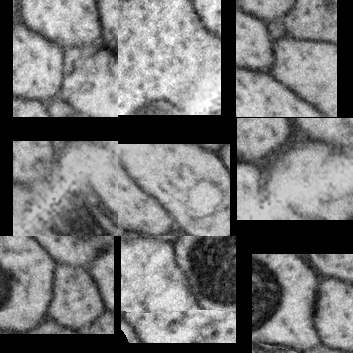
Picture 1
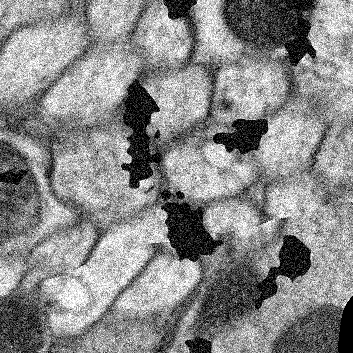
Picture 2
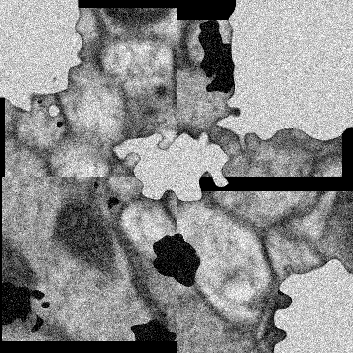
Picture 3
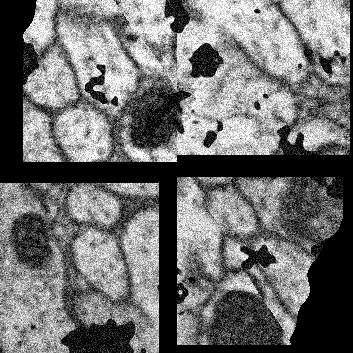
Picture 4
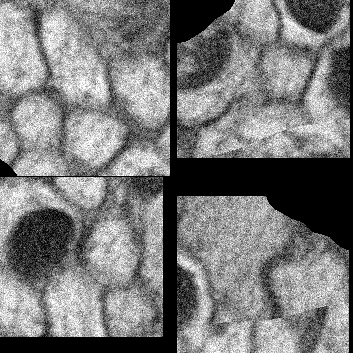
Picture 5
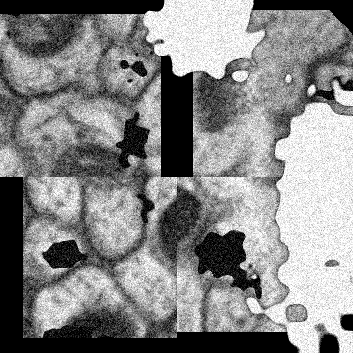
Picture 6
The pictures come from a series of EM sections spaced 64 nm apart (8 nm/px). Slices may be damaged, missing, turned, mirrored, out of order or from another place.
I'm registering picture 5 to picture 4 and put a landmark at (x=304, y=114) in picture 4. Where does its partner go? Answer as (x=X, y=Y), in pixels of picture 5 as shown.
(x=196, y=127)

